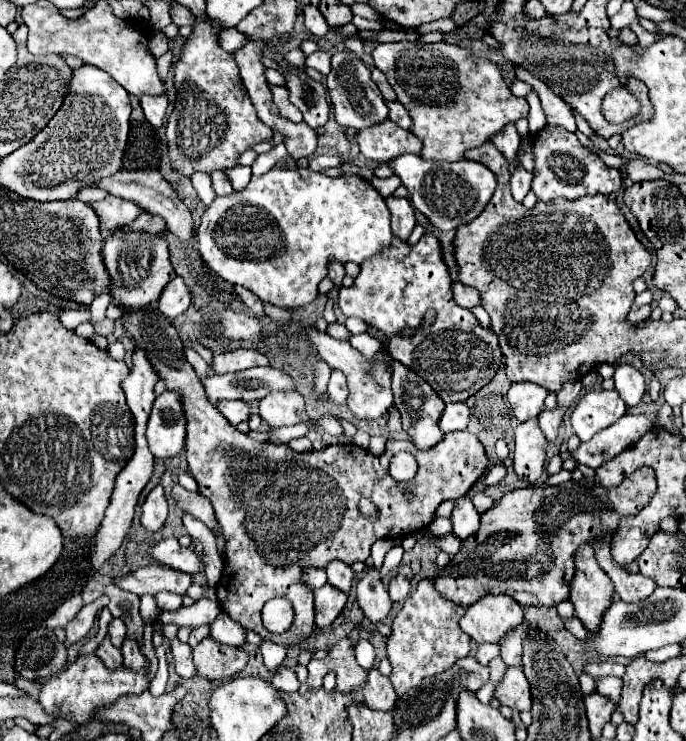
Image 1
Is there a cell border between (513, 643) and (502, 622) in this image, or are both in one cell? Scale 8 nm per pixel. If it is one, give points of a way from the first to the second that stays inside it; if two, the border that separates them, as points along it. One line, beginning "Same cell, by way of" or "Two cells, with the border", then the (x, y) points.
Two cells, with the border (499, 644), (499, 641), (511, 629), (517, 628), (525, 621)

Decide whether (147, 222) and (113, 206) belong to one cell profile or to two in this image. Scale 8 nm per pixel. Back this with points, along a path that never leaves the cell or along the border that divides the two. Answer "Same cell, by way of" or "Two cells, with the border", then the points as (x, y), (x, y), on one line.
Two cells, with the border (127, 227), (133, 221), (136, 221), (144, 212)

